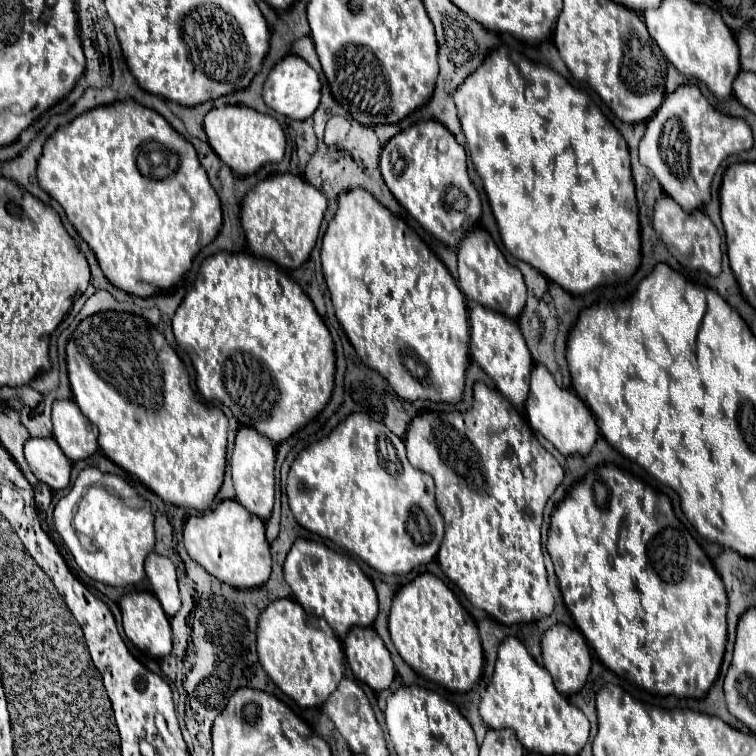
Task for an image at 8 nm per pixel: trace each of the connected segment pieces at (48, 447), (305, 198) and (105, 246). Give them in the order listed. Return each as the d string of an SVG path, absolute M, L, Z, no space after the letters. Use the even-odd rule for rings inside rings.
M30 438L24 446L24 456L32 474L52 490L66 488L70 482L70 460L62 454L54 438Z
M286 172L258 182L244 196L240 214L250 252L256 254L258 258L272 260L274 264L286 270L300 268L308 260L316 244L326 206L328 206L326 196L300 176Z
M124 100L124 102L114 102L114 104L106 104L106 106L98 106L92 108L80 116L76 116L70 124L58 128L44 144L44 154L38 160L38 182L40 188L44 192L48 192L66 212L66 218L70 220L70 224L78 230L78 234L88 242L88 246L94 250L98 264L104 272L104 276L120 290L140 296L140 298L148 298L154 296L158 292L166 292L170 290L192 266L192 258L200 252L200 248L208 246L216 236L218 230L222 226L222 208L220 208L220 198L216 194L216 190L212 188L206 170L202 168L194 146L182 136L178 134L158 112L134 102L134 100Z

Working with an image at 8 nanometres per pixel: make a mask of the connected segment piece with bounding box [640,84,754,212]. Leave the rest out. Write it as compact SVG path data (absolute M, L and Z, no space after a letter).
M682 84L672 94L666 94L660 110L646 122L646 134L640 140L640 164L652 170L664 192L674 198L682 206L682 210L694 212L702 208L702 204L710 202L710 184L720 162L730 154L750 150L752 142L752 130L744 120L722 116L708 104L698 86Z

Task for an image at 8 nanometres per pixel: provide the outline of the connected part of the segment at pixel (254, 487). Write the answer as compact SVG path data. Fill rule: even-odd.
M242 426L236 434L234 452L230 458L232 480L234 480L234 488L236 488L236 500L246 510L260 516L262 520L270 518L272 506L274 506L274 462L276 462L276 446L268 438L258 434L256 430Z

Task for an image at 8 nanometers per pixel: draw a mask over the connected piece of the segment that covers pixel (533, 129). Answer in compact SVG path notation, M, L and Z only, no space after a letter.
M498 48L486 56L482 66L478 66L478 70L470 74L470 78L466 78L466 82L456 90L454 98L456 98L462 130L466 136L466 144L470 150L470 158L476 166L476 172L480 174L484 182L484 190L488 194L506 250L514 258L528 262L532 268L536 268L540 274L544 274L546 278L550 278L552 282L556 282L570 294L584 294L598 286L624 284L640 266L640 220L638 220L638 202L636 202L636 190L634 190L634 180L630 170L630 156L626 154L626 142L620 136L620 132L610 124L610 120L600 112L600 108L588 98L588 94L578 92L564 76L560 76L550 66L534 64L515 50Z

